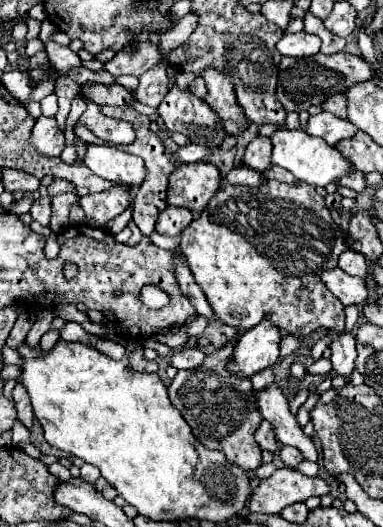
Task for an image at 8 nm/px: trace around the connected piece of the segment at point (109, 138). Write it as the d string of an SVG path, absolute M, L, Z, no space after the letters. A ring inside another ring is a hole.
M87 100L86 104L86 110L77 123L108 143L131 144L135 140L135 130L130 123L103 116L101 106L91 100Z

